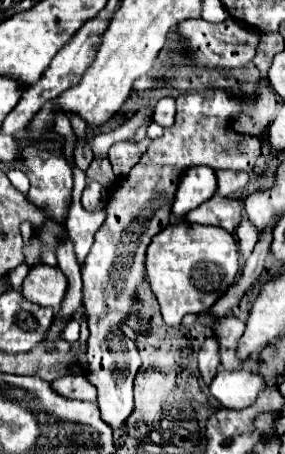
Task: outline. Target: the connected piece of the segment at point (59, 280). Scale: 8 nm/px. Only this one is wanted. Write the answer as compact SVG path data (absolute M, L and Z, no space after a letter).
M47 264L33 266L21 286L23 298L39 306L49 306L53 310L59 308L65 290L67 290L65 274L59 268Z

